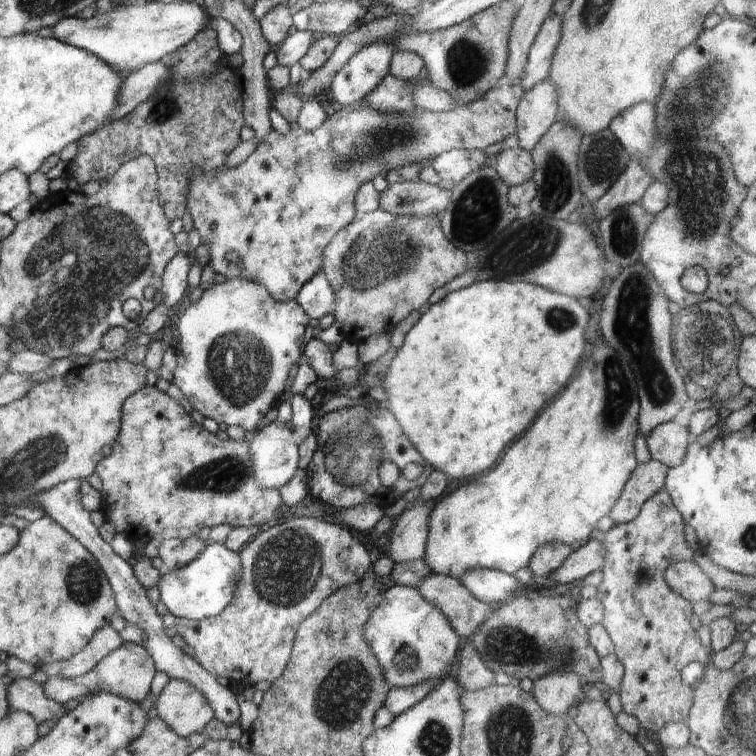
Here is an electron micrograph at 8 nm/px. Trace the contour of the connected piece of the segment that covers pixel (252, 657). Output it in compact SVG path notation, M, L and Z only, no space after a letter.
M314 516L293 517L258 534L240 552L242 572L230 604L218 616L195 621L176 619L174 628L165 628L169 637L179 634L194 650L194 660L211 675L225 676L233 684L254 686L260 680L274 682L290 660L296 626L308 618L330 594L361 581L371 573L370 554L362 541L340 522L327 522Z

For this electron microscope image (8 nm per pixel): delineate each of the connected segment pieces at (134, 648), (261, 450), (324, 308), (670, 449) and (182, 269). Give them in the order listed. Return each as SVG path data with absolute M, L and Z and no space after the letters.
M132 641L122 643L110 654L107 654L100 662L97 662L88 672L76 678L48 677L42 684L44 692L48 698L58 704L66 704L74 698L82 698L90 693L107 692L123 696L135 703L146 698L150 693L152 678L156 674L153 658L150 653L140 644Z
M284 400L282 408L276 419L269 423L264 423L249 443L249 453L255 483L262 489L276 489L284 486L293 477L298 469L298 440L295 434L284 423L291 420L291 404Z
M322 272L315 274L295 298L309 318L320 319L326 314L333 314L335 294L331 289L326 275Z
M666 421L651 432L647 446L652 459L670 468L682 464L692 439L688 428Z
M178 251L172 260L168 261L161 276L161 289L163 302L168 308L174 306L182 296L188 295L188 271L192 266L192 257L182 251Z

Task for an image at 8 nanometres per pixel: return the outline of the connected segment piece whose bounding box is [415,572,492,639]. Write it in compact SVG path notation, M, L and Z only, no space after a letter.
M431 572L418 583L418 586L415 586L415 589L426 602L442 611L442 614L444 614L446 620L460 638L472 638L479 626L492 612L491 605L478 600L458 578L454 578L452 575L446 576Z

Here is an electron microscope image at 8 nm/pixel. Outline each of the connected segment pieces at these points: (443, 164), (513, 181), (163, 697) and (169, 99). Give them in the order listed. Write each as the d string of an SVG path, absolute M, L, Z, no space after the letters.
M466 149L444 151L435 158L432 167L441 180L453 180L456 184L476 169L470 151Z
M505 147L496 154L493 163L500 178L510 187L532 179L535 164L531 154L518 147Z
M170 679L157 699L158 718L167 722L174 732L187 737L202 733L215 717L209 700L184 679Z
M208 26L205 29L202 29L190 42L187 42L180 50L178 50L178 55L174 59L174 62L171 66L171 77L168 81L163 82L161 85L157 86L155 93L148 99L145 100L142 104L139 104L132 112L129 112L126 116L123 116L119 119L114 119L108 123L104 123L97 131L94 131L92 134L84 135L77 142L78 153L69 163L68 168L71 172L70 176L76 179L80 185L88 182L89 180L98 180L99 182L104 182L109 176L112 176L119 168L122 162L134 159L140 154L150 157L155 162L155 167L158 175L157 185L157 194L159 196L159 201L161 202L162 208L166 213L169 221L176 219L181 219L184 214L187 212L187 191L189 187L189 181L191 180L191 173L195 169L204 169L205 171L217 171L222 169L225 166L226 159L228 155L240 144L240 130L245 125L245 118L243 115L243 98L242 98L242 82L240 80L240 75L236 70L224 66L221 62L223 52L219 49L219 44L217 43L217 34L214 29L214 26Z

